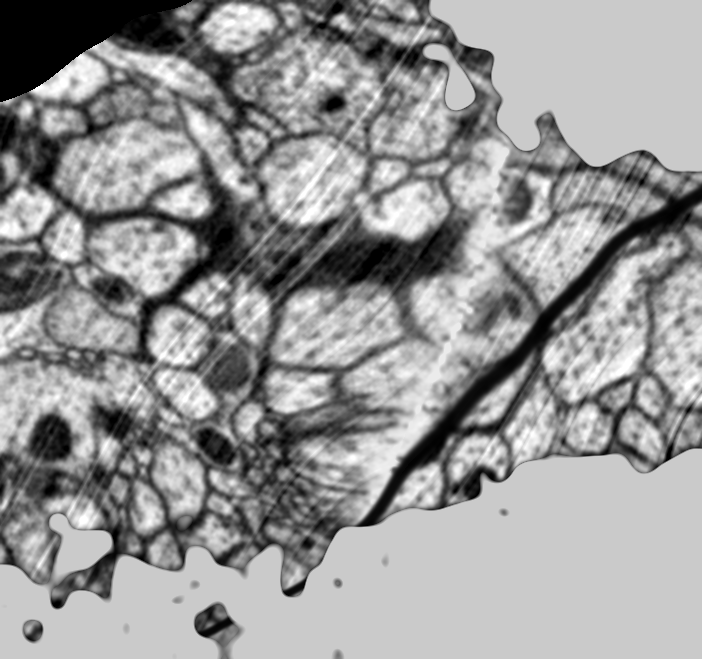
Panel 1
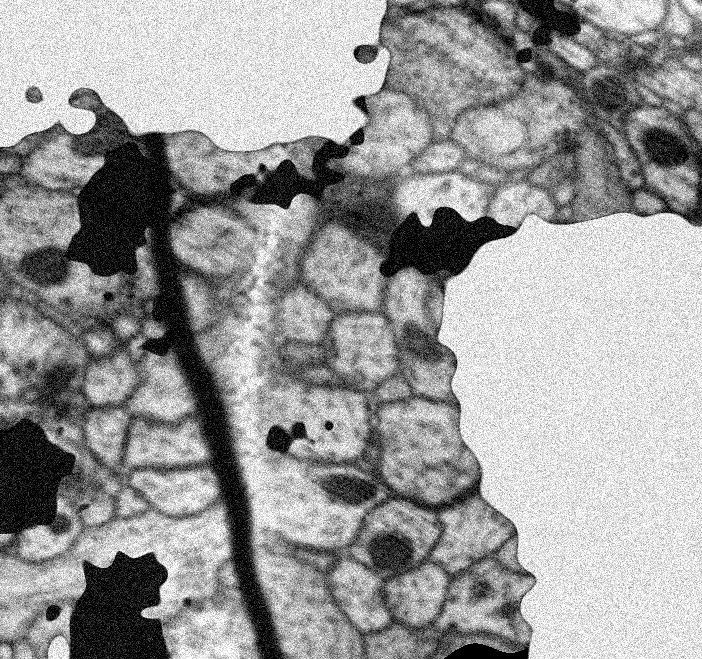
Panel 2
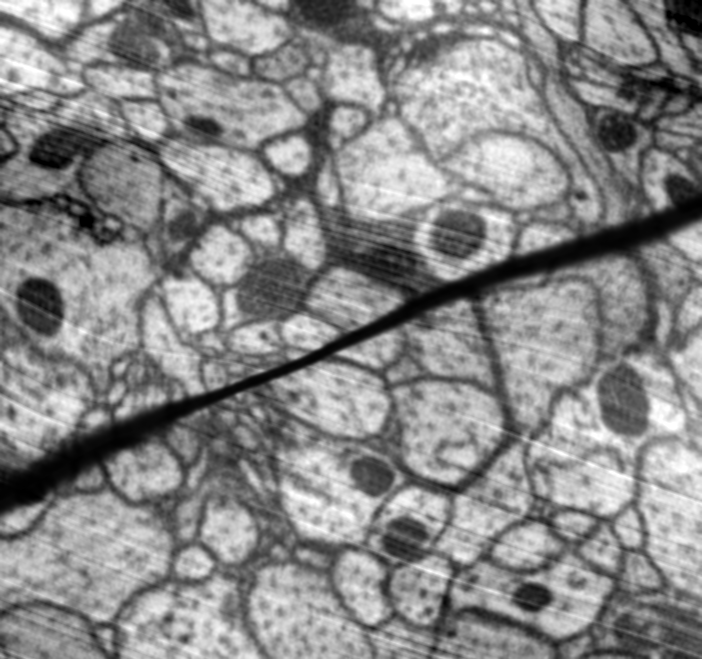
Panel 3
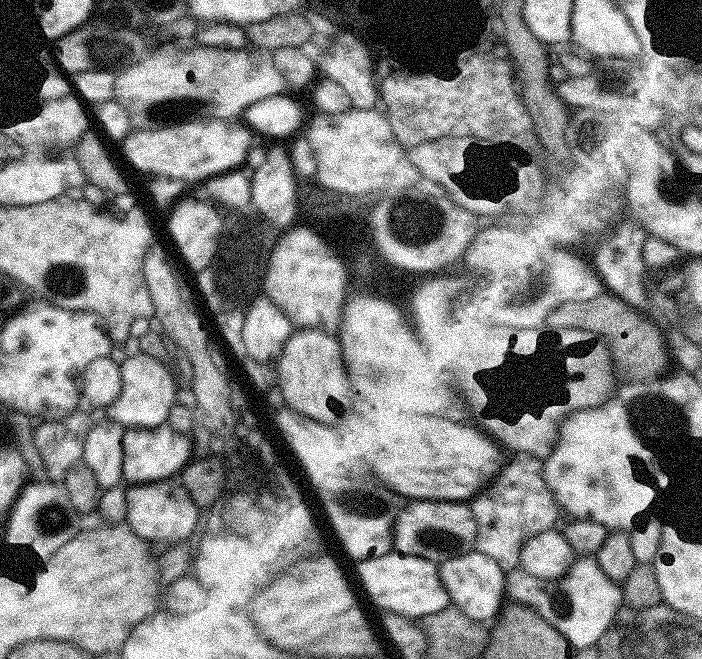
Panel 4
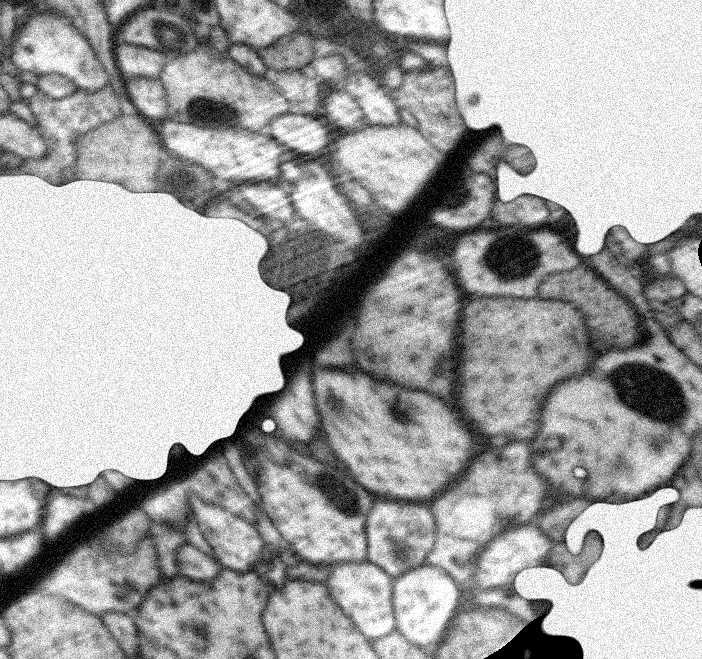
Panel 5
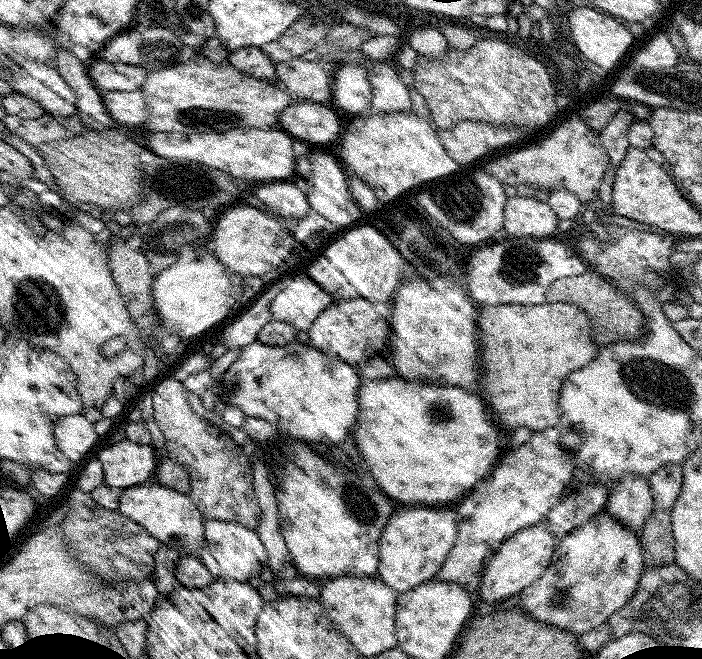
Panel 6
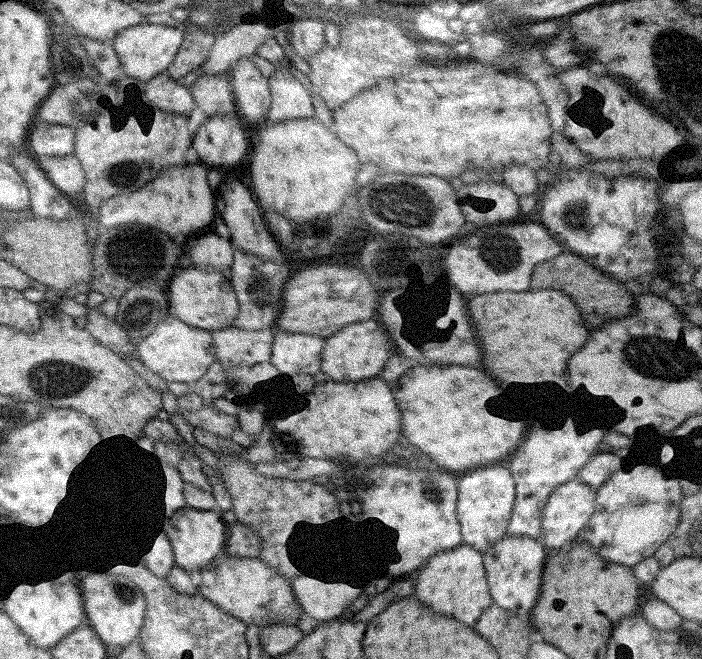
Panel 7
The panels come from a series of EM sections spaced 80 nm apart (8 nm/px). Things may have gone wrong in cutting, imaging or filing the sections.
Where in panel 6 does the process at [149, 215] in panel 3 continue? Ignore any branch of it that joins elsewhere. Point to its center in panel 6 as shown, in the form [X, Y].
[97, 169]

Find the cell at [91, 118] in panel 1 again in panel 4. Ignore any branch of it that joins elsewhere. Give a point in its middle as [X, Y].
[289, 30]

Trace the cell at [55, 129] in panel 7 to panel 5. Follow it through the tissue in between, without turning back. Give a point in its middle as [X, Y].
[130, 61]

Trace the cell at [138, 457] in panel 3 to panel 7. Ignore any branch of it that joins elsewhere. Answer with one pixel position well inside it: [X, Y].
[247, 589]

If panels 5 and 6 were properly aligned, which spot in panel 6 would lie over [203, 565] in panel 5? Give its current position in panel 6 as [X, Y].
[203, 573]

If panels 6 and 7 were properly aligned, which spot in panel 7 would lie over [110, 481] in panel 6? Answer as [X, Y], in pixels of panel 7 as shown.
[183, 557]

